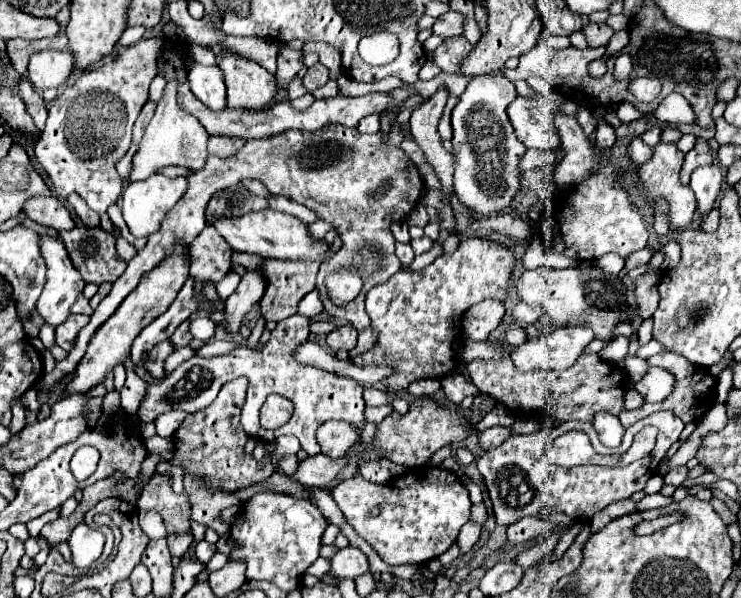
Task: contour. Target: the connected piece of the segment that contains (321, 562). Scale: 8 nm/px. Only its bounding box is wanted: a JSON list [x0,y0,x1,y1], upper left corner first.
[305,557,332,579]

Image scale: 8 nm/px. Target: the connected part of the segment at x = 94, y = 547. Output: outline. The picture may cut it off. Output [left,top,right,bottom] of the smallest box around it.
[68,523,104,569]

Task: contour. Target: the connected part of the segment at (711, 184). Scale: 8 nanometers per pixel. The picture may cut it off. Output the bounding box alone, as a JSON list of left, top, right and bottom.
[690,165,722,217]

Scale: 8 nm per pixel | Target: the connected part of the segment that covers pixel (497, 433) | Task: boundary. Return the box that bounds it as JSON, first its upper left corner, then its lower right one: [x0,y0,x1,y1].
[478,427,510,451]

